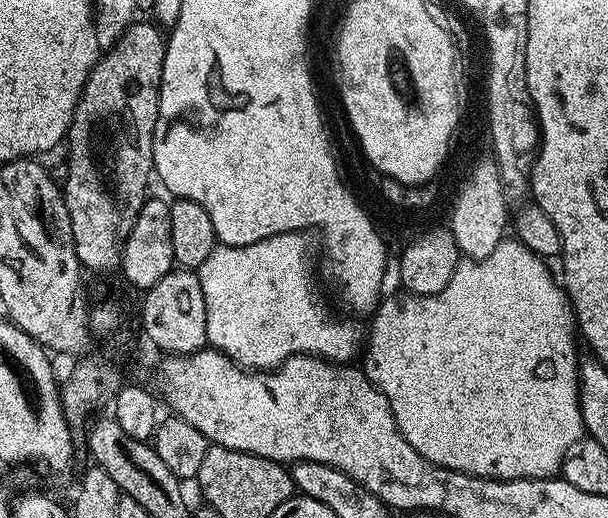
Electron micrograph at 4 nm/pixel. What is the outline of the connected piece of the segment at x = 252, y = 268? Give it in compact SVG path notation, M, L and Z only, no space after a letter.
M297 231L294 233L279 233L273 237L262 239L258 243L250 243L249 245L222 245L217 244L214 251L210 251L210 256L207 257L206 263L202 263L198 270L200 282L202 283L202 299L206 299L206 335L208 336L208 345L218 352L224 353L232 361L236 362L241 369L245 371L271 371L276 366L282 364L286 359L290 359L299 353L309 353L312 357L323 357L324 360L333 363L352 363L361 356L362 346L366 341L365 326L360 326L356 321L340 322L326 306L320 302L318 293L318 285L313 281L310 285L304 285L304 281L314 279L316 269L316 257L318 261L318 241L316 241L311 232Z

